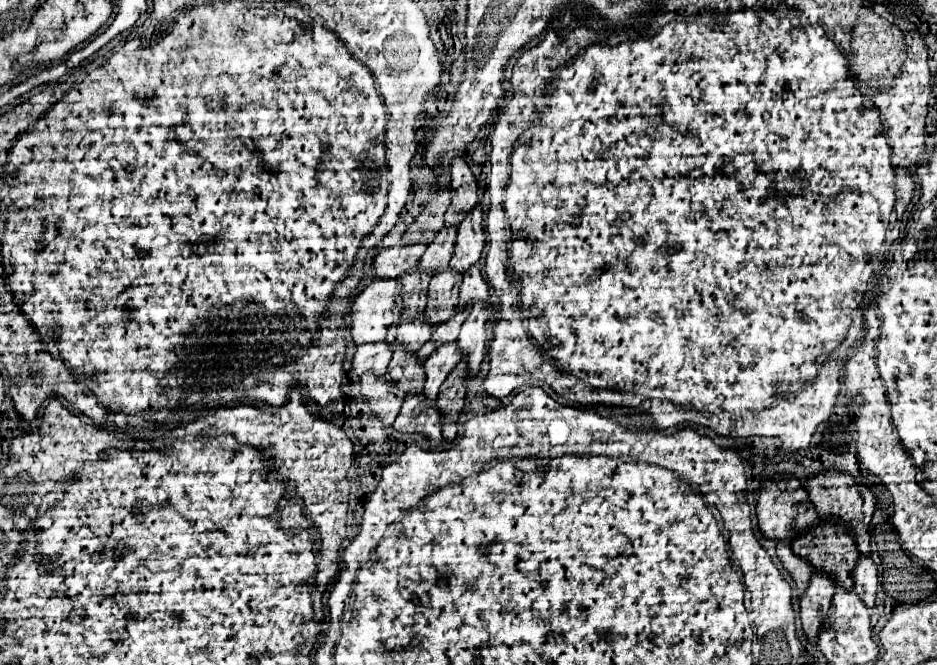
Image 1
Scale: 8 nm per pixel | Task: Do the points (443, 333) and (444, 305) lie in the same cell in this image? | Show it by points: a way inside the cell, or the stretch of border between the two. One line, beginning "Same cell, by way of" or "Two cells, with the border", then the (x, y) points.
Two cells, with the border (434, 324), (439, 324), (443, 321), (448, 321), (451, 318), (451, 315), (455, 313), (457, 309)

